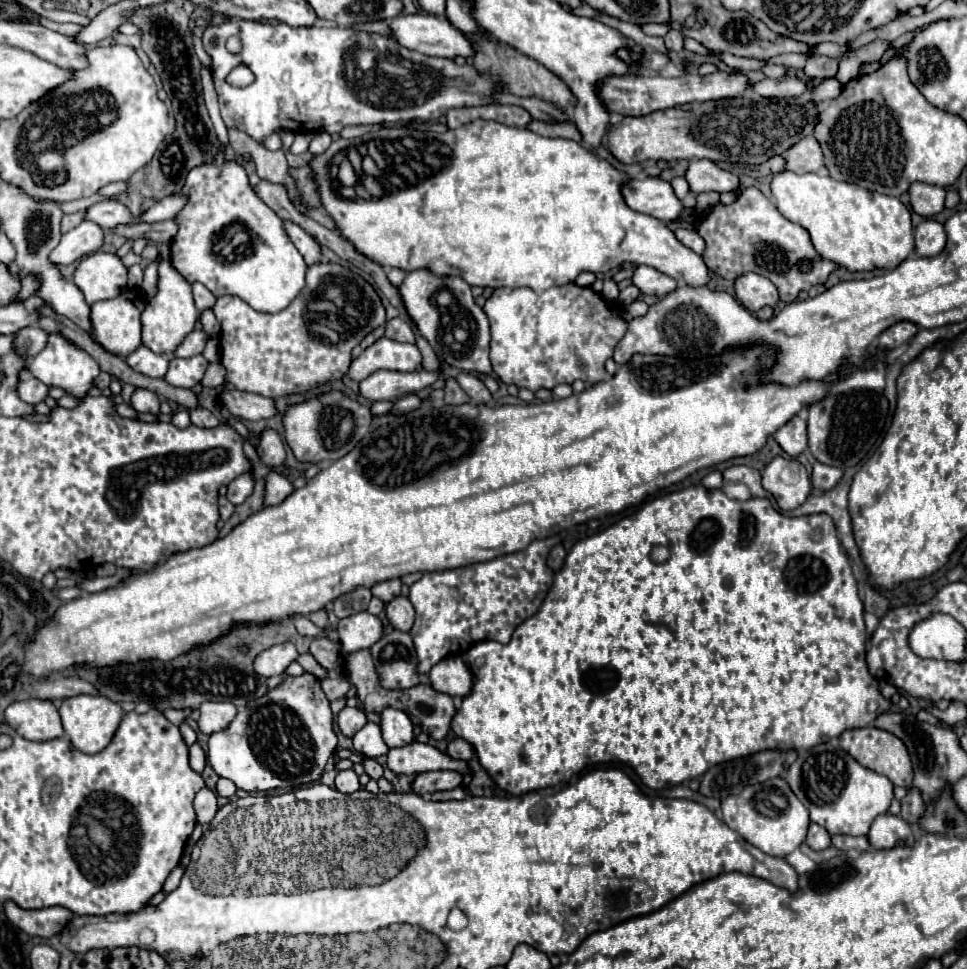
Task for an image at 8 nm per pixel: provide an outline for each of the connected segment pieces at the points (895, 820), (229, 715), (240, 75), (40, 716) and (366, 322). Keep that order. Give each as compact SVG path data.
M881 814L873 820L871 830L867 834L869 842L873 848L877 850L887 850L887 848L895 848L895 846L913 846L913 832L911 826L901 818L901 816L893 816L893 814Z
M203 702L199 712L199 730L209 736L213 732L227 728L229 722L235 718L237 708L231 702Z
M237 66L237 68L233 68L233 72L227 76L227 82L229 84L233 84L233 86L247 86L247 84L251 84L253 82L253 74L251 74L251 70L247 68L247 66Z
M27 698L21 702L13 702L5 710L5 720L9 726L17 730L19 736L27 740L55 740L65 734L59 710L51 700Z
M321 262L307 270L307 284L301 294L277 314L261 314L237 296L221 296L213 306L213 314L221 324L221 364L227 374L225 380L241 392L255 392L267 398L281 398L289 394L305 394L321 384L345 376L351 362L351 350L377 326L385 324L383 304L369 282L349 268Z

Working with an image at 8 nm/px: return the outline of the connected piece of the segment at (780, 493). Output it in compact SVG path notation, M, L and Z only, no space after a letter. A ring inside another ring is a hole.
M777 456L763 470L763 488L775 496L781 510L793 510L809 498L811 480L795 458Z

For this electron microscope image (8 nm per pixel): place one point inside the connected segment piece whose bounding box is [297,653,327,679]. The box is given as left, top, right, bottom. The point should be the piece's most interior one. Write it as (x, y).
(307, 661)

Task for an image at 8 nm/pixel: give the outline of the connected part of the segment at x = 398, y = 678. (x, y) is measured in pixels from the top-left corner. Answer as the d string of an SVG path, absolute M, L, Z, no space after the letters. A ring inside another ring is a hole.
M393 630L371 646L373 664L385 690L405 690L421 684L417 654L407 632Z

